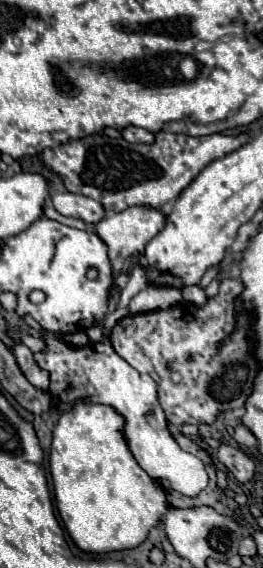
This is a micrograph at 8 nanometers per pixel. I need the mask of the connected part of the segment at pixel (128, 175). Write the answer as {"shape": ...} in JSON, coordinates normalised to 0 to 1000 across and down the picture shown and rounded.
{"shape":[[[605,231],[582,255],[506,255],[468,245],[422,245],[392,234],[361,234],[293,248],[217,255],[163,266],[163,283],[247,319],[247,329],[278,340],[308,340],[392,357],[407,375],[475,371],[506,361],[574,361],[612,368],[627,357],[681,347],[681,340],[764,305],[802,283],[894,266],[939,248],[939,238],[787,238],[719,241]]]}

